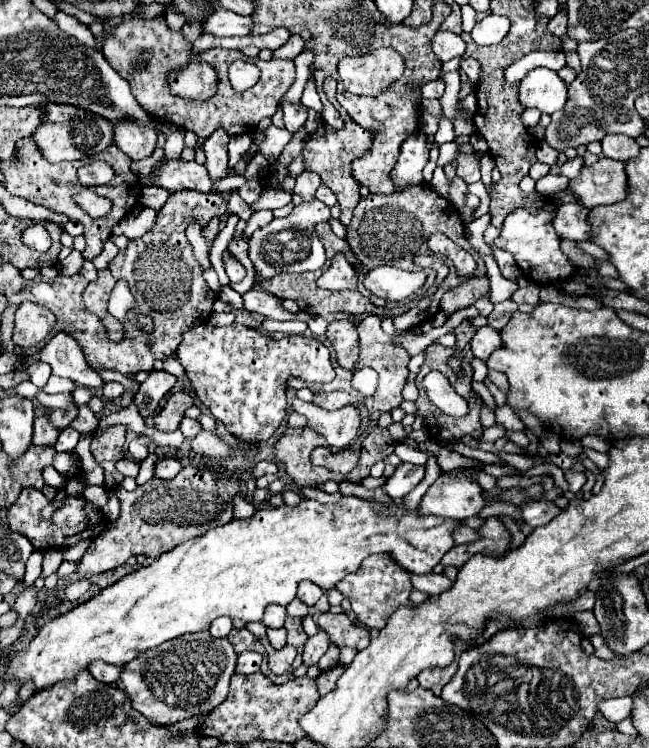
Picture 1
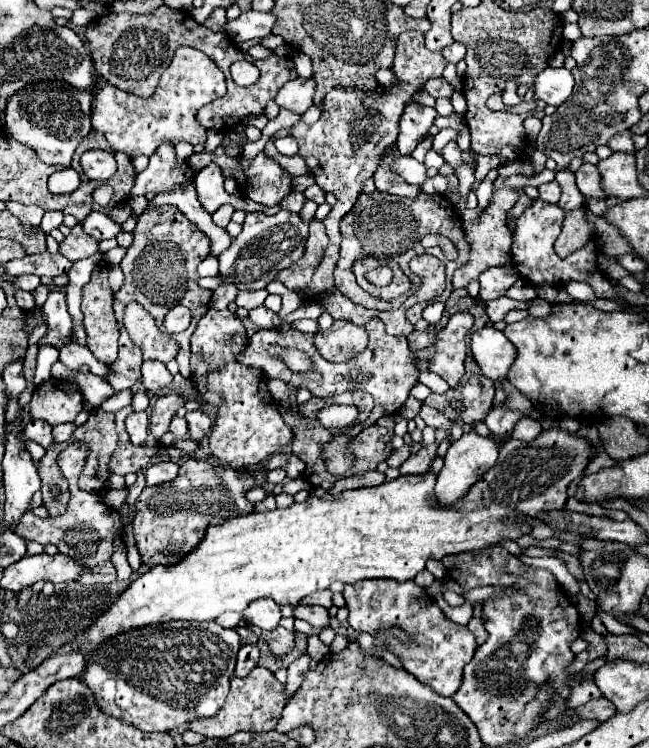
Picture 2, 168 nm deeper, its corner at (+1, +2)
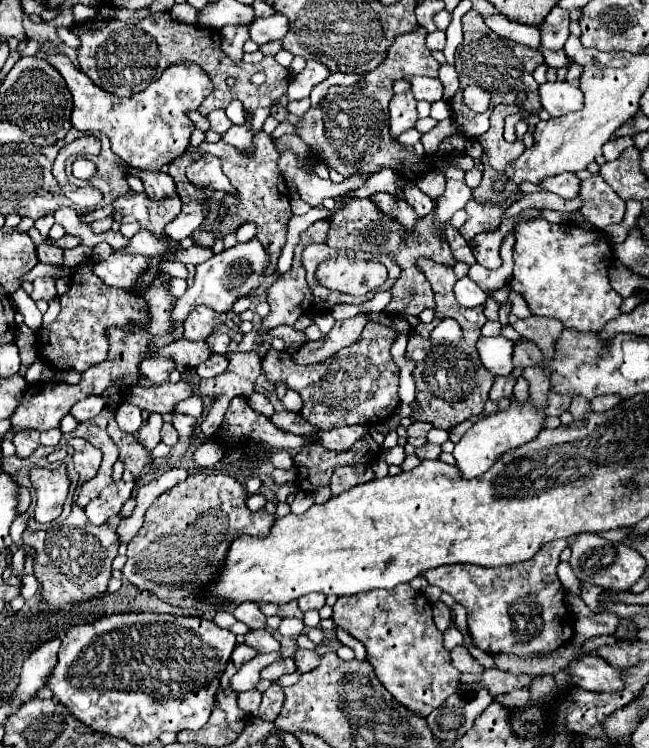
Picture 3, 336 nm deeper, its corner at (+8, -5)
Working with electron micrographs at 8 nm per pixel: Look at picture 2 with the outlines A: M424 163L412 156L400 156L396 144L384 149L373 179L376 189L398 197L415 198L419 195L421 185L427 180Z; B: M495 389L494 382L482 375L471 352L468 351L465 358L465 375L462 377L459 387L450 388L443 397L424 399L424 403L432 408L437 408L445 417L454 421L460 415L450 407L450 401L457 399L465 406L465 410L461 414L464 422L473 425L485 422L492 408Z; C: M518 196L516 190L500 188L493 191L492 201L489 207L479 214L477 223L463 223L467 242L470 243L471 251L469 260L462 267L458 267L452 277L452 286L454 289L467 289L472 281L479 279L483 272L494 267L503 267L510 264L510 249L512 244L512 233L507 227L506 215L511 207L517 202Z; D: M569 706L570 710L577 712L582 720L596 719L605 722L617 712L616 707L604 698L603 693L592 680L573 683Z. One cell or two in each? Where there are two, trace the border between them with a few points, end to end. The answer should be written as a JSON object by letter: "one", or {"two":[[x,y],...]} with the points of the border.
{"A":{"two":[[399,155],[393,164],[393,169],[409,183],[413,183],[419,188]]},"B":"one","C":"one","D":{"two":[[603,698],[588,700],[576,711]]}}

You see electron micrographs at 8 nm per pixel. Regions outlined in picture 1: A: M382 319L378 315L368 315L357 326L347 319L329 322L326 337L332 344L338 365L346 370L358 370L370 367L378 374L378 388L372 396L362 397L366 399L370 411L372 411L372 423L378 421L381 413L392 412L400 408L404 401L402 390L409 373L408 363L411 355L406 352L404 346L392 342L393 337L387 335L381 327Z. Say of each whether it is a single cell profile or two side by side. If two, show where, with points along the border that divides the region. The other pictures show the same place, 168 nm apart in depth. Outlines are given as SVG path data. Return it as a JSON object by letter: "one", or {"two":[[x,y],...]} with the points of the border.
{"A":{"two":[[357,326],[358,357],[354,365],[355,368]]}}

